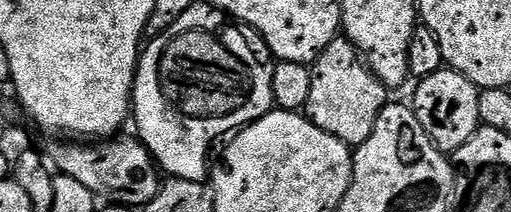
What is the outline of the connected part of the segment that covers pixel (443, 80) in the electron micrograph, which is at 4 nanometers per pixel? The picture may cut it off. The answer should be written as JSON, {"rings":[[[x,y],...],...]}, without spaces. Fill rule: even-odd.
{"rings":[[[442,67],[438,72],[422,77],[415,88],[415,117],[429,134],[436,148],[444,154],[453,154],[481,127],[479,119],[479,94],[474,82],[454,68]]]}

